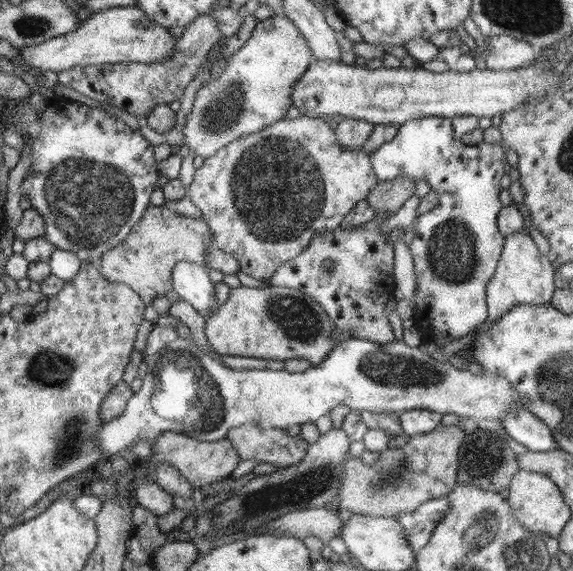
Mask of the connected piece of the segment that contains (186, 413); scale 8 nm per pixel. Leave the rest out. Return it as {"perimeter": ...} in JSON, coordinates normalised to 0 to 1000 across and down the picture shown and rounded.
{"perimeter":[[[311,587],[307,595],[257,627],[257,651],[246,681],[223,701],[220,720],[206,734],[182,741],[169,762],[173,771],[166,778],[176,785],[182,804],[192,806],[209,795],[225,797],[230,778],[244,769],[267,776],[283,757],[316,757],[340,771],[379,774],[396,764],[400,751],[429,743],[462,743],[499,753],[517,743],[550,741],[593,708],[623,722],[642,718],[646,723],[698,725],[723,715],[740,715],[770,727],[796,725],[805,734],[817,732],[834,741],[843,736],[876,737],[888,729],[888,722],[916,718],[904,685],[883,660],[855,657],[852,650],[834,658],[818,648],[798,646],[784,634],[768,634],[750,625],[738,608],[716,608],[703,595],[656,602],[621,590],[611,592],[586,602],[555,641],[545,639],[531,651],[506,655],[496,648],[398,644],[342,608],[335,594],[319,594]]]}

